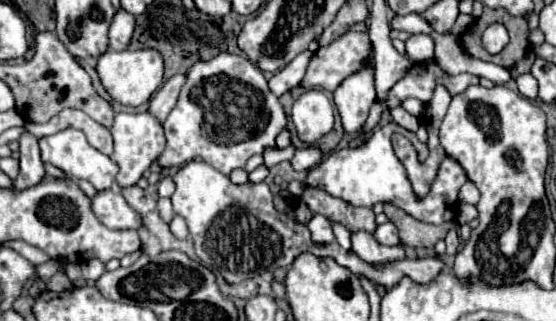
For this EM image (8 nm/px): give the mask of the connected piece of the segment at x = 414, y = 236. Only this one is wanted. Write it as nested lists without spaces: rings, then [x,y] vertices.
[[[385,204],[385,214],[389,216],[389,220],[399,228],[399,236],[401,236],[401,244],[419,248],[431,248],[435,246],[437,240],[445,238],[445,234],[457,226],[455,220],[443,222],[443,224],[427,224],[427,222],[419,222],[413,216],[409,216],[405,210],[393,206],[393,204]]]

